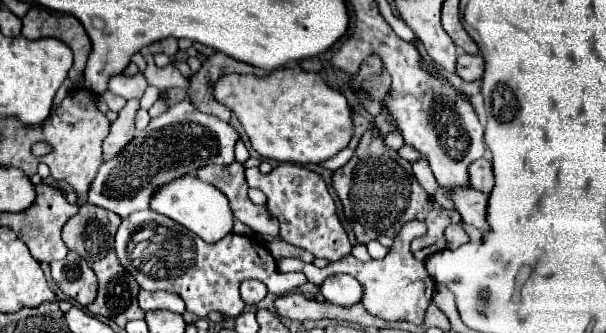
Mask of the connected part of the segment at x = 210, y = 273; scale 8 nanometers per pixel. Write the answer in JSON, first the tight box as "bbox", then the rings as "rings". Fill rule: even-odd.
{"bbox":[115,209,307,317],"rings":[[[149,209],[137,211],[137,213],[129,215],[127,219],[123,219],[123,223],[119,225],[119,231],[115,235],[115,251],[117,251],[121,265],[137,279],[141,289],[151,289],[151,291],[163,289],[163,291],[179,293],[185,299],[187,311],[197,317],[207,317],[211,311],[221,311],[227,317],[237,317],[245,307],[239,297],[239,283],[243,279],[259,279],[267,285],[269,293],[275,293],[275,295],[291,293],[293,289],[299,289],[307,281],[307,277],[303,273],[277,271],[277,263],[271,257],[271,253],[265,247],[261,247],[259,243],[255,247],[255,241],[251,237],[229,233],[229,235],[225,235],[225,239],[219,239],[217,243],[205,243],[193,231],[189,231],[183,225],[177,225],[173,219],[159,215],[155,211],[149,211]]]}

